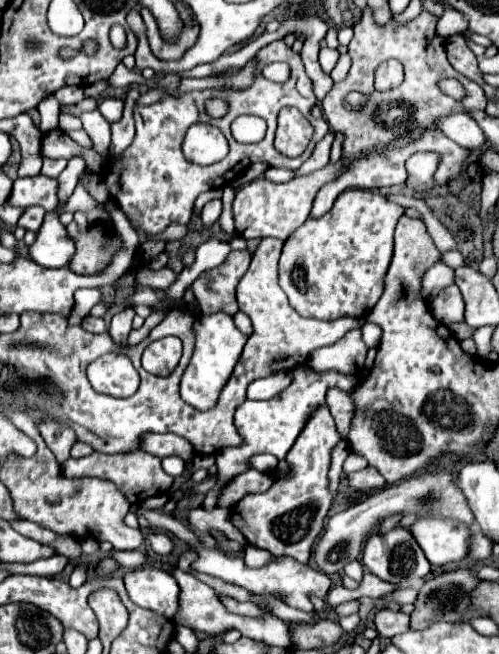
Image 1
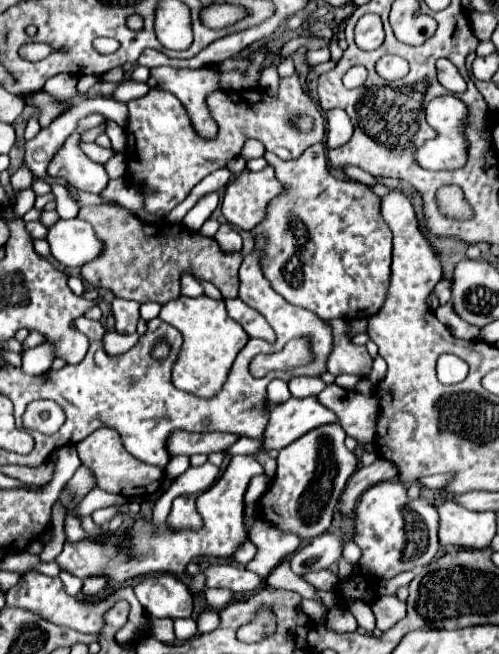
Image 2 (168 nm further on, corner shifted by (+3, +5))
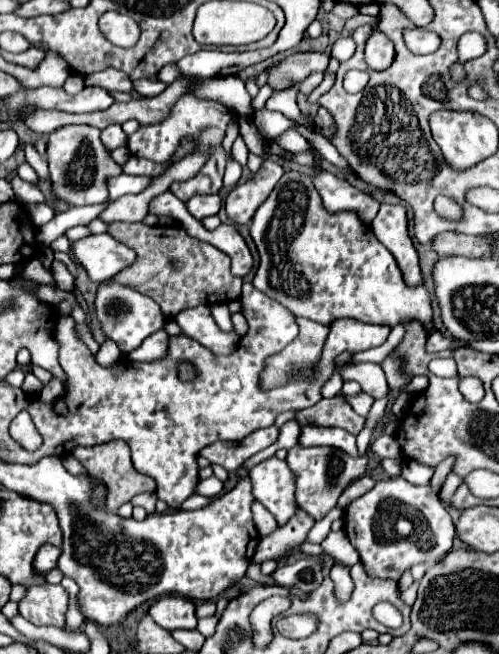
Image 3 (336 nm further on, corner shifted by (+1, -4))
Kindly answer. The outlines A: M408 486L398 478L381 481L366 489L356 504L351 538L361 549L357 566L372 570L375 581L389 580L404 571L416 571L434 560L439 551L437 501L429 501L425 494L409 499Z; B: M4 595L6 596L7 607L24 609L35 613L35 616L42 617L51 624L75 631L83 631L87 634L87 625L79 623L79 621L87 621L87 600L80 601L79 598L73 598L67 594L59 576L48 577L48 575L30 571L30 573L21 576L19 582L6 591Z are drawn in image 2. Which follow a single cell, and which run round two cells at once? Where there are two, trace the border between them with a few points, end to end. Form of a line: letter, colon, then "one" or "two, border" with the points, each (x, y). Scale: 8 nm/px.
A: one
B: one

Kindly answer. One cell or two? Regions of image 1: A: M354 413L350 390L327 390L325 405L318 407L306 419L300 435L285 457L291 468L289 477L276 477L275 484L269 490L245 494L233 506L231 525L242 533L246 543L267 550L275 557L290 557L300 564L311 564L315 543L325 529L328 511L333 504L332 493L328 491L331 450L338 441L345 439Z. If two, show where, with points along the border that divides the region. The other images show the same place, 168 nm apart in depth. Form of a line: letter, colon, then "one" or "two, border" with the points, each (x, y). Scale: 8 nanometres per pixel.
A: two, border (325, 405), (333, 418), (341, 438)

